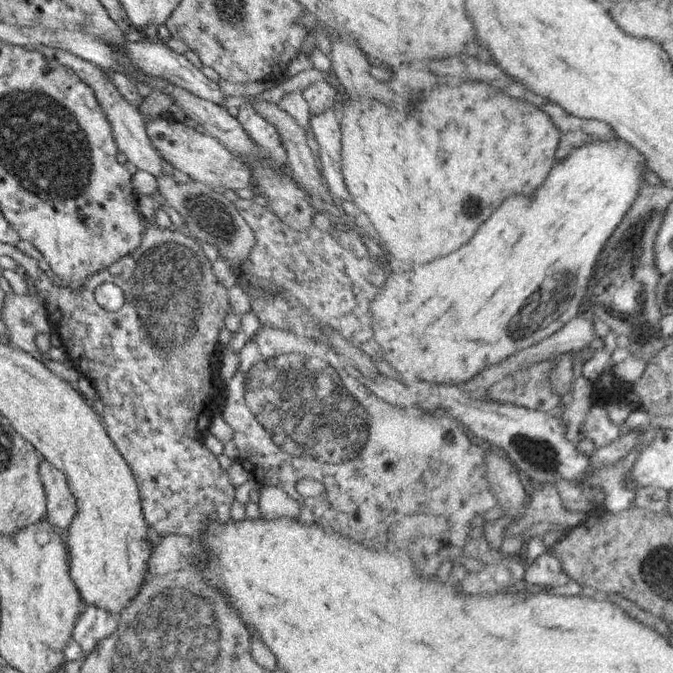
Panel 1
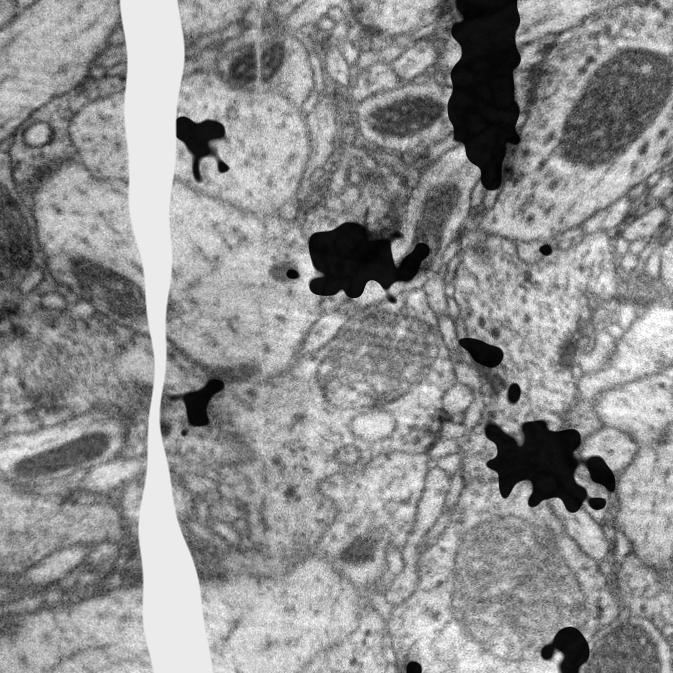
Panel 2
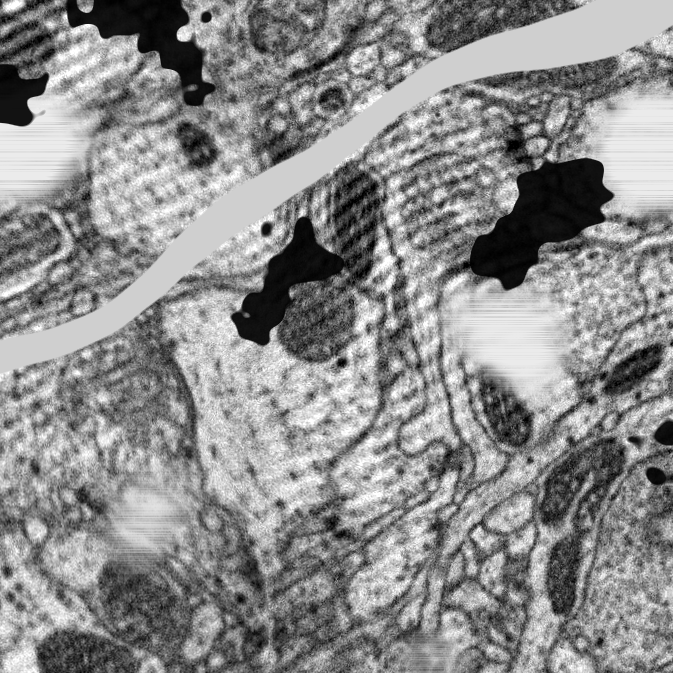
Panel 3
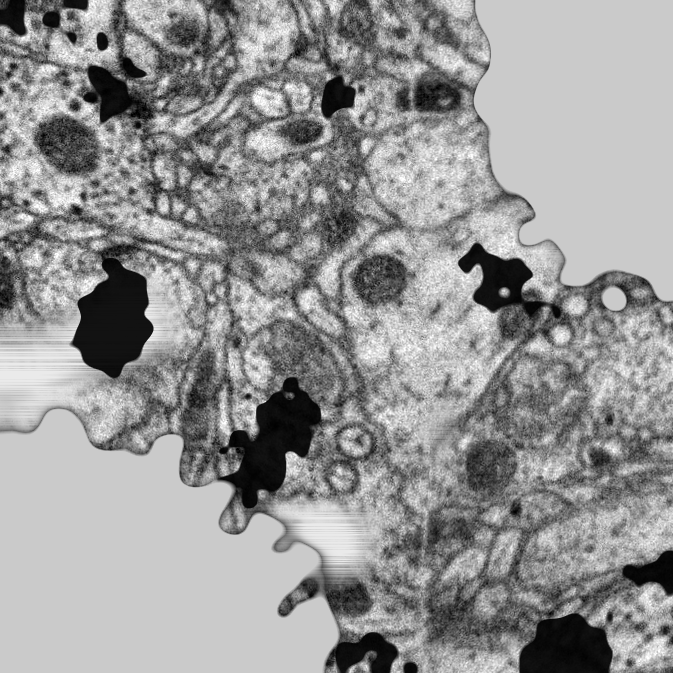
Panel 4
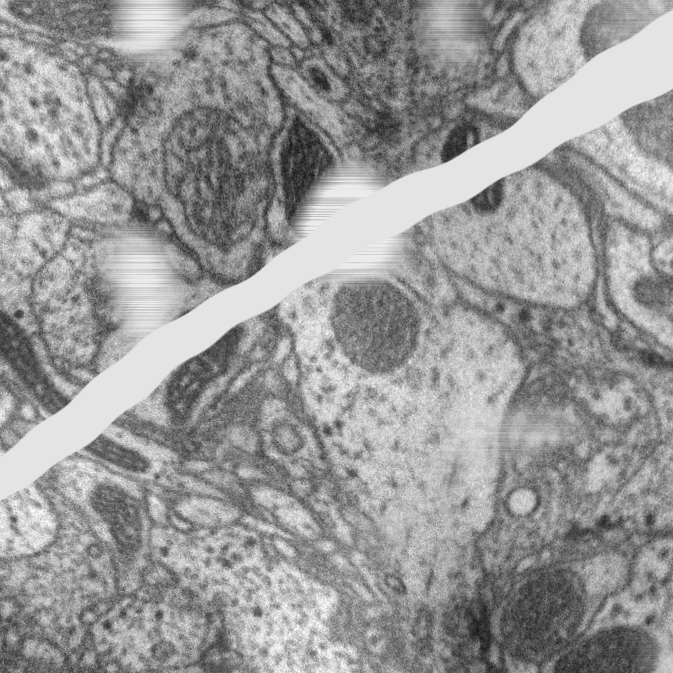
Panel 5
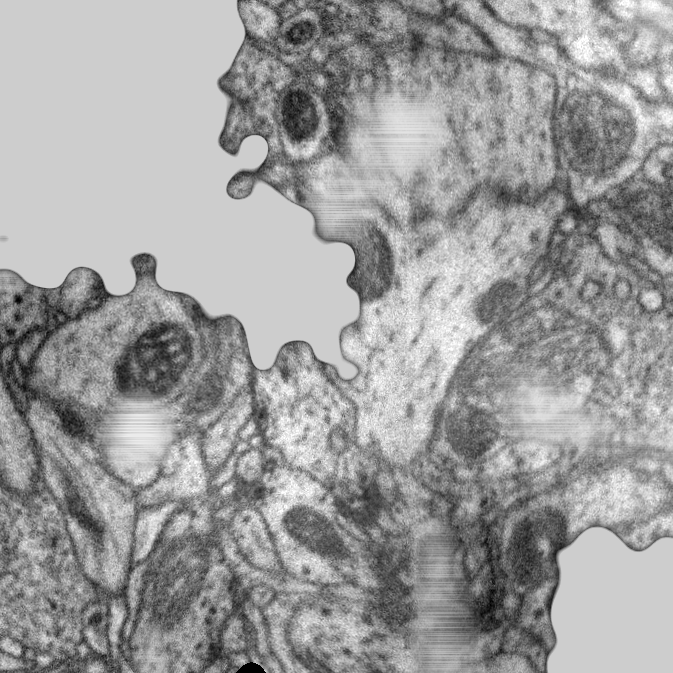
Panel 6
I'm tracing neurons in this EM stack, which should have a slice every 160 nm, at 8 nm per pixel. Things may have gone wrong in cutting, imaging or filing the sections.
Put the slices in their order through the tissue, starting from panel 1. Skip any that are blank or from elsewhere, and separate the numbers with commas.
1, 2, 4, 6, 3, 5

